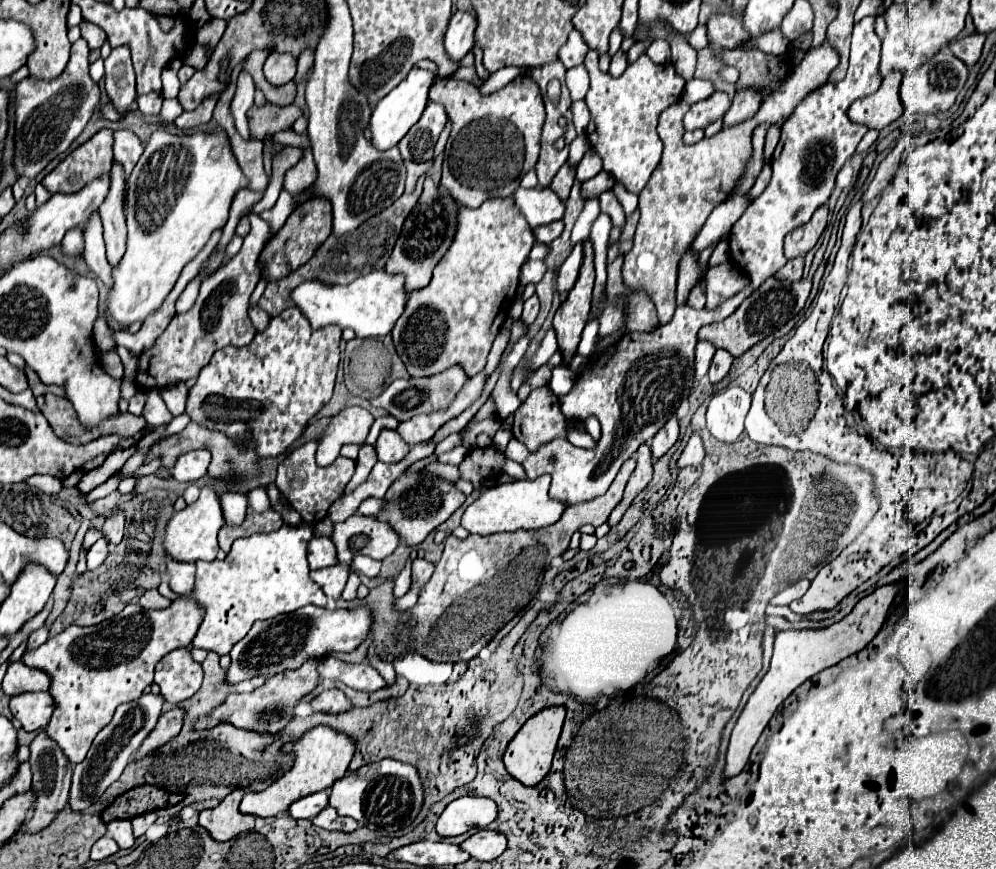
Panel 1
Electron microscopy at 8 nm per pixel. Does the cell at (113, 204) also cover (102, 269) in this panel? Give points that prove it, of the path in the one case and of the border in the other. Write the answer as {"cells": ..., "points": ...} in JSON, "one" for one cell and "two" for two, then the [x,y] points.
{"cells":"two","points":[[98,210],[100,212],[102,225],[104,228],[103,238],[106,244],[106,257],[108,258],[109,264],[111,266]]}

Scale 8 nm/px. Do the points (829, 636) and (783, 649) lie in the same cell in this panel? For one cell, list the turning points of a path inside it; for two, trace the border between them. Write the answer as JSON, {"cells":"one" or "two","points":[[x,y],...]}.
{"cells":"one","points":[[790,655]]}

